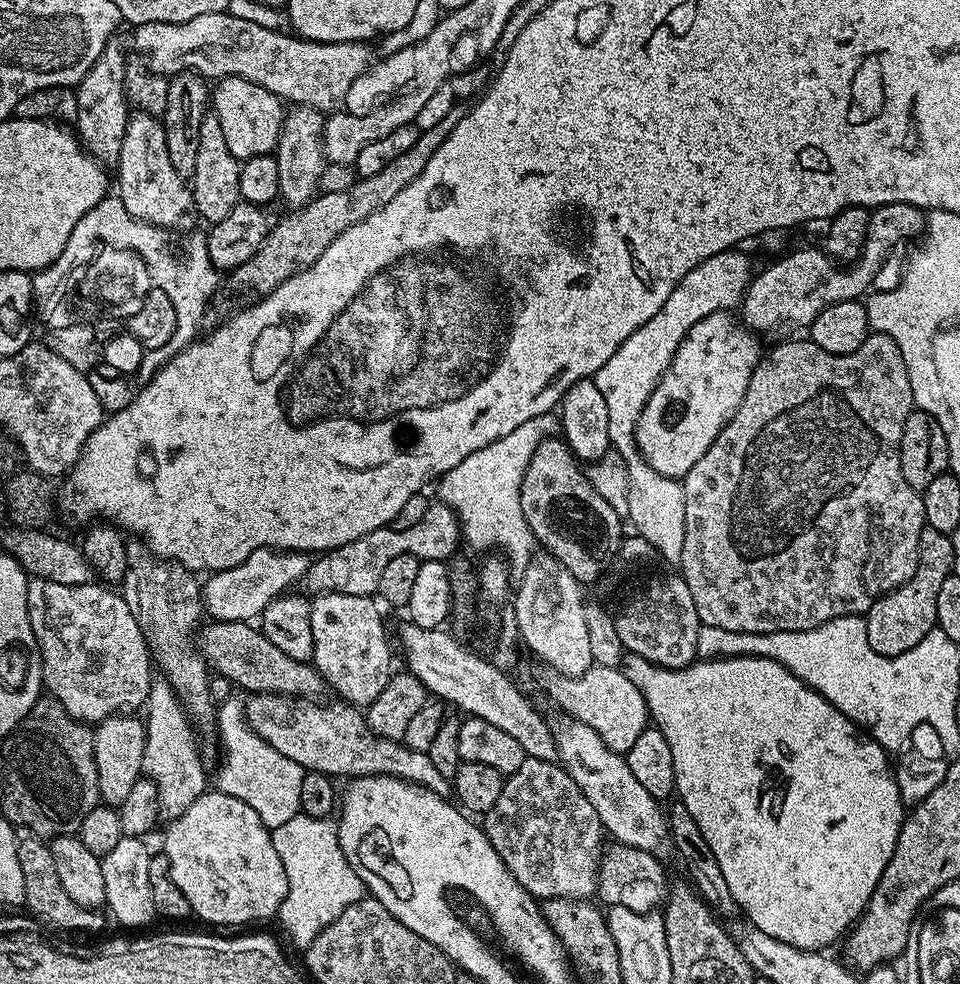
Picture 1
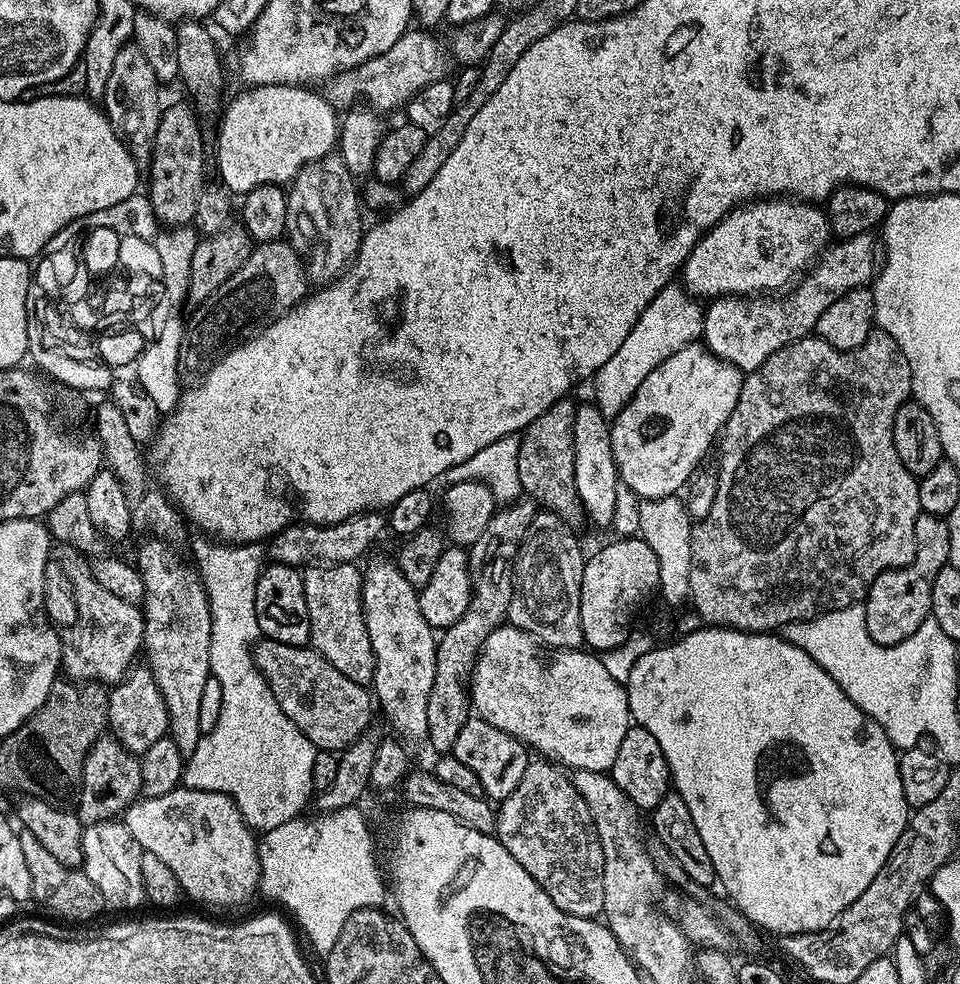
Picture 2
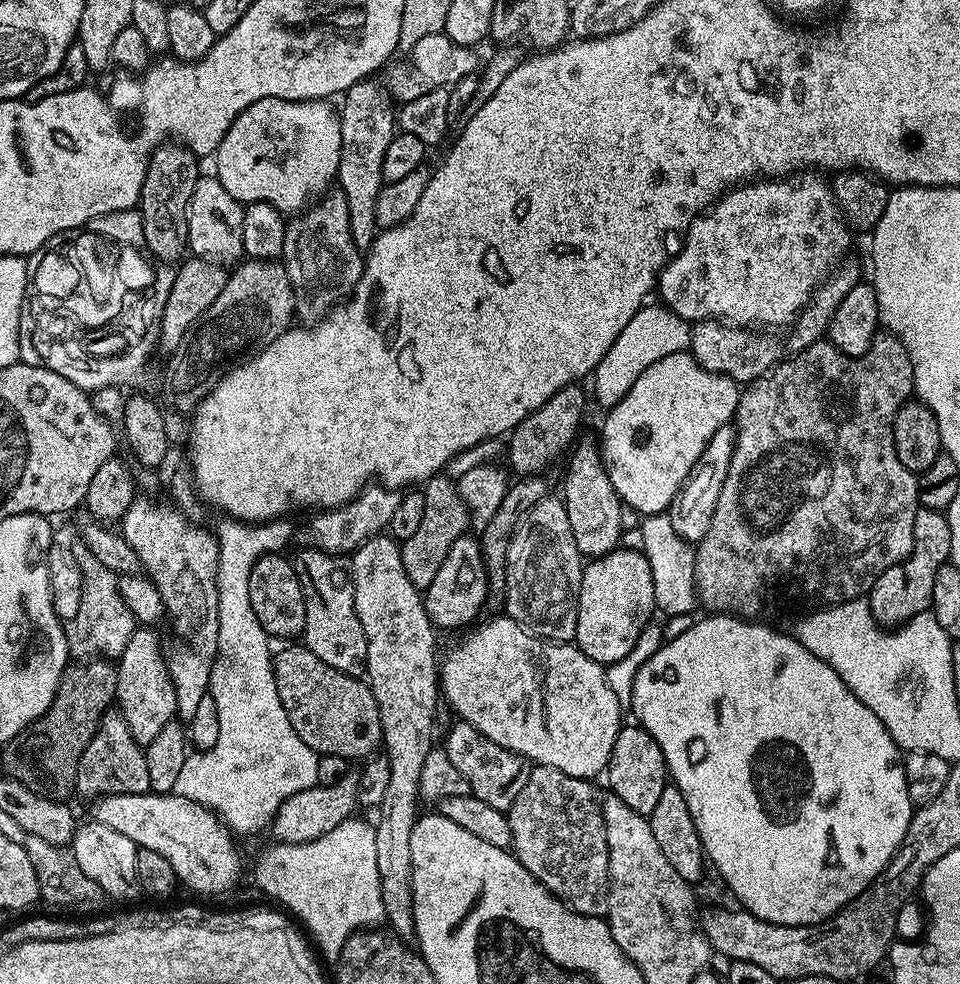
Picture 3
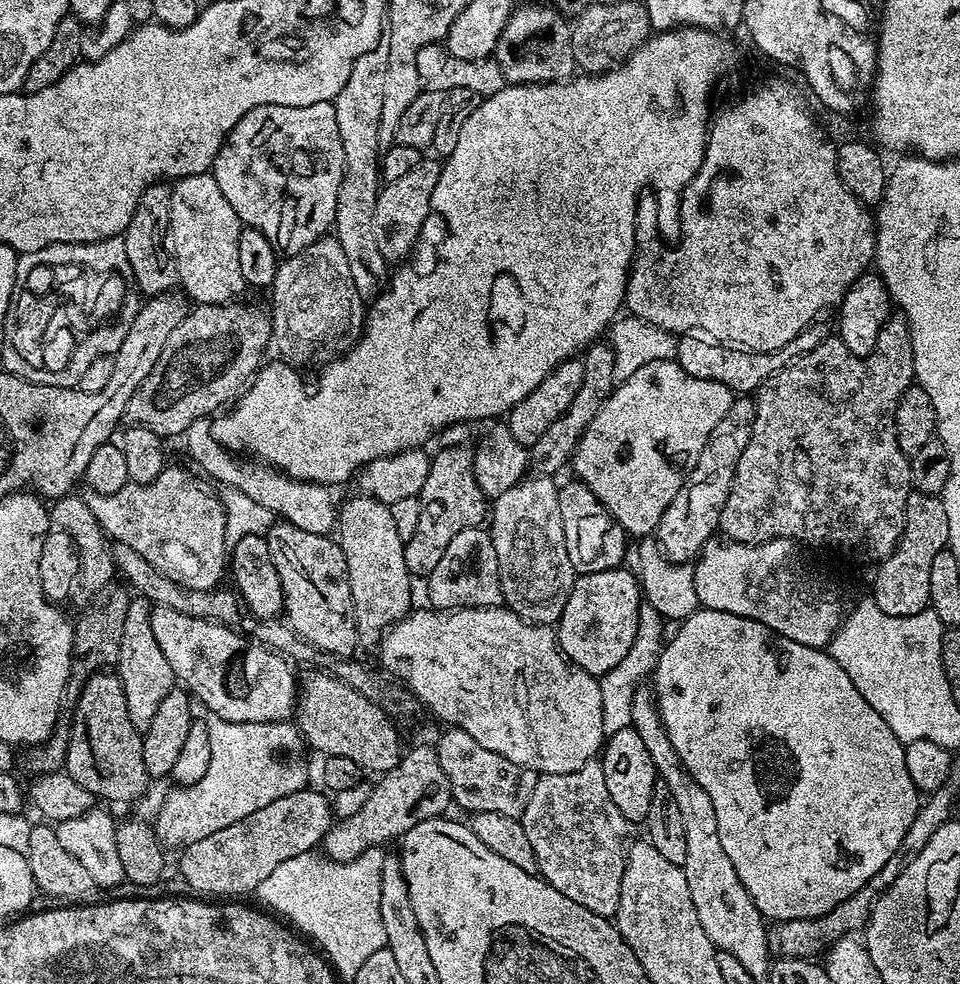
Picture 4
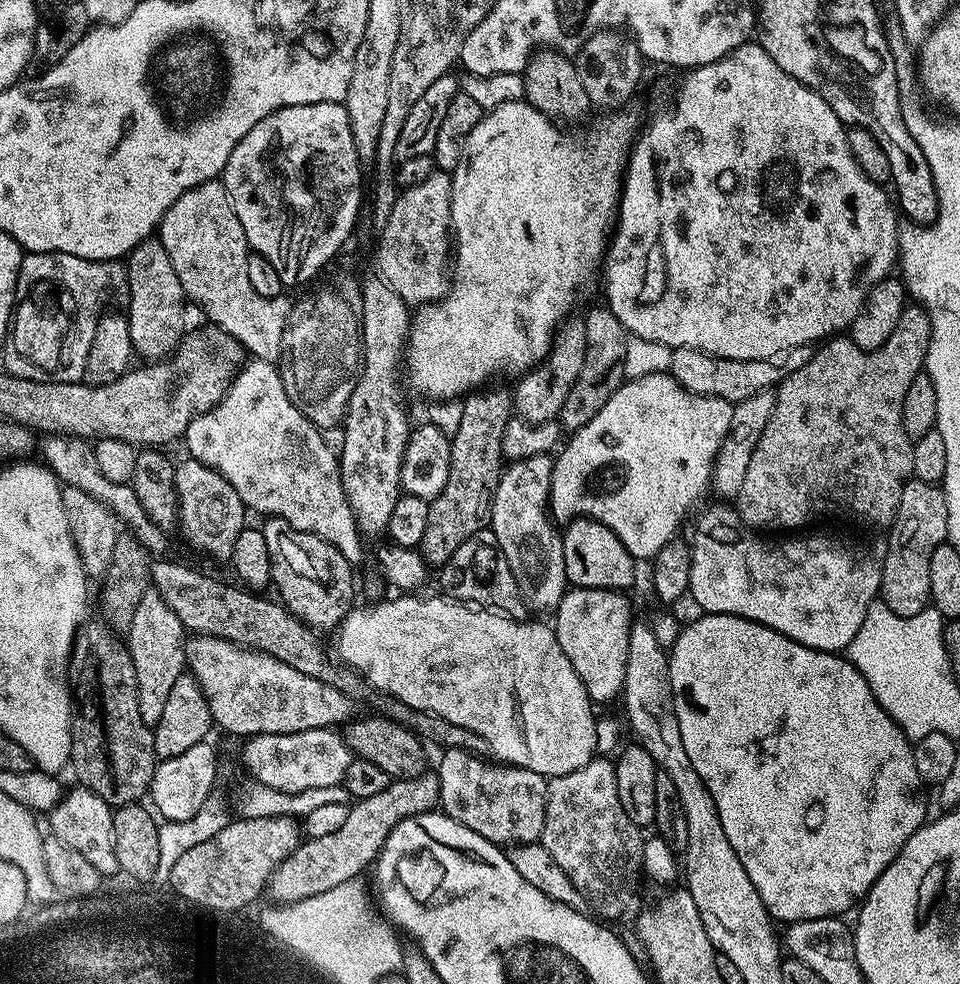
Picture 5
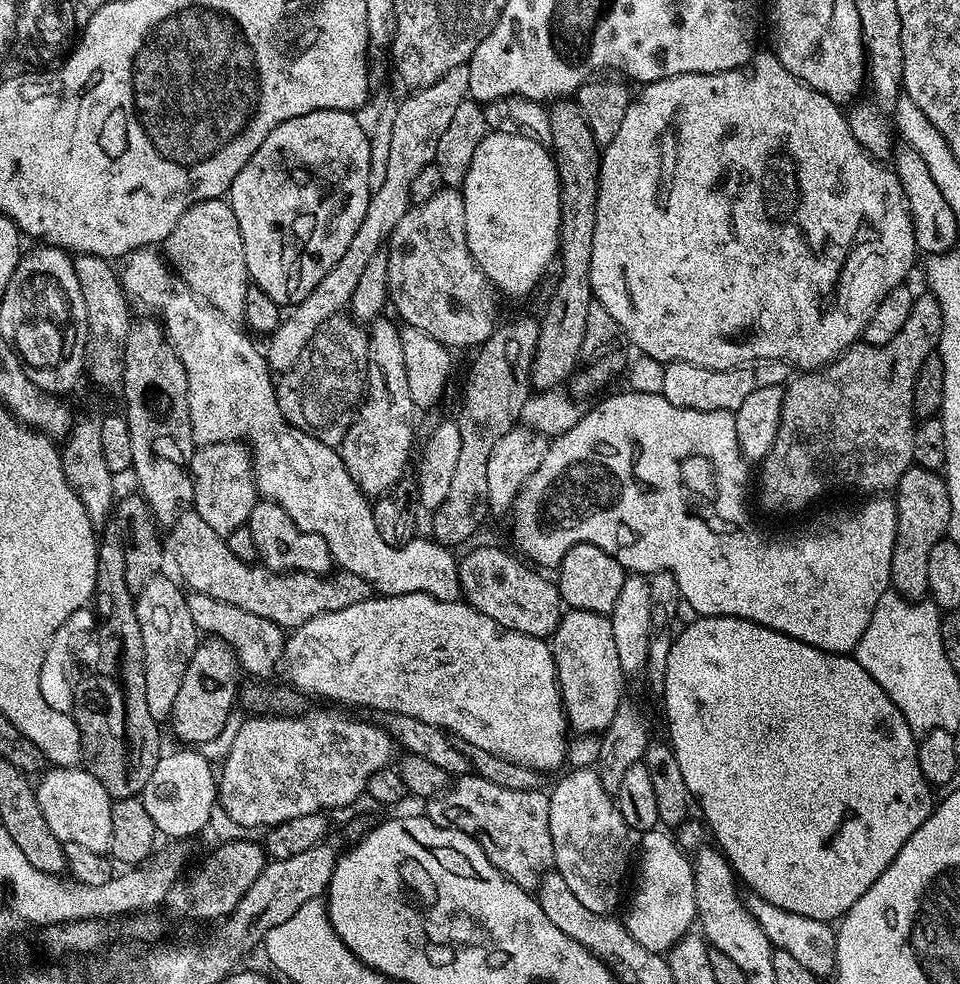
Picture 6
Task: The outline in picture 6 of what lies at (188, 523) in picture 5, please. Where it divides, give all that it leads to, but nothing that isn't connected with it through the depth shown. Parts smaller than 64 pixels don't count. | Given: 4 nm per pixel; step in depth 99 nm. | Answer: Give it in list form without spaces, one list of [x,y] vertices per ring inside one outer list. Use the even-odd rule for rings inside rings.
[[[227,440],[197,447],[196,452],[192,455],[190,475],[194,510],[200,515],[202,522],[206,522],[206,526],[210,526],[210,530],[227,538],[234,530],[247,525],[250,514],[258,502],[258,493],[256,491],[256,477],[252,475],[252,453],[243,443]]]

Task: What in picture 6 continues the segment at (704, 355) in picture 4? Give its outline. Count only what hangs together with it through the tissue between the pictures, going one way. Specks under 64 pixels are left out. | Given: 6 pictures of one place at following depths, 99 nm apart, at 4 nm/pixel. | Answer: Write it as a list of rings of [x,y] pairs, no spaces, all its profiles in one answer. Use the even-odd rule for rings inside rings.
[[[675,360],[664,365],[662,374],[662,390],[660,395],[666,398],[674,406],[682,406],[686,410],[722,410],[723,412],[735,413],[738,406],[742,406],[749,394],[754,394],[754,390],[762,390],[766,386],[781,386],[789,379],[789,365],[782,360],[765,360],[753,363],[751,366],[741,366],[738,368],[727,368],[726,370],[710,370],[702,366],[694,366],[690,362]]]

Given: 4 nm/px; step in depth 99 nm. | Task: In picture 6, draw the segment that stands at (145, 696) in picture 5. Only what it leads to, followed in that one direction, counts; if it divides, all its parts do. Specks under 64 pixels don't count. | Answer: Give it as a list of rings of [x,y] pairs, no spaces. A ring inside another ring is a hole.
[[[161,574],[150,578],[150,582],[135,593],[136,617],[138,626],[142,626],[142,650],[146,650],[146,707],[150,709],[150,718],[157,722],[171,717],[174,698],[178,698],[182,677],[186,674],[186,666],[190,666],[190,658],[194,658],[198,643],[198,630],[194,618],[190,618],[185,589],[169,576]]]

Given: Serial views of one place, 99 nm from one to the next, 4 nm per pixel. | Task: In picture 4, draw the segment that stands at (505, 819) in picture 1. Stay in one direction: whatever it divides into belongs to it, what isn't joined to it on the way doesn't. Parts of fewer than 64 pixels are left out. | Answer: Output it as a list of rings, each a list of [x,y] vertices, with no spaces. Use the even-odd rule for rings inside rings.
[[[593,762],[570,774],[541,775],[522,823],[530,846],[534,846],[543,880],[554,886],[558,894],[578,902],[578,906],[586,906],[586,910],[599,916],[615,917],[626,867],[624,839],[630,822],[610,798],[603,763]]]

